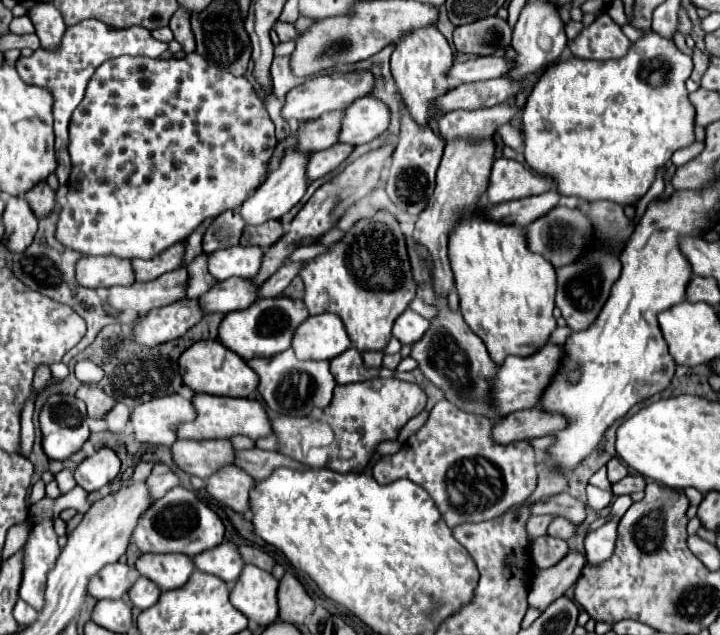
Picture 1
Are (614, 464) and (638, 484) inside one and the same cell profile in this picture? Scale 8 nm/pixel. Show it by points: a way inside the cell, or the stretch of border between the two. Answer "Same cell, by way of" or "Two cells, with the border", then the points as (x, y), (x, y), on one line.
Two cells, with the border (612, 484), (621, 481), (622, 479), (624, 479), (624, 477), (627, 477), (631, 472)

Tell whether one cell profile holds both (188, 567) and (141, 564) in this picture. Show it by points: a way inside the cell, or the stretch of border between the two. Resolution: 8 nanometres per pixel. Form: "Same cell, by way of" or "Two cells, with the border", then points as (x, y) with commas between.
Same cell, by way of (186, 568), (167, 577)

